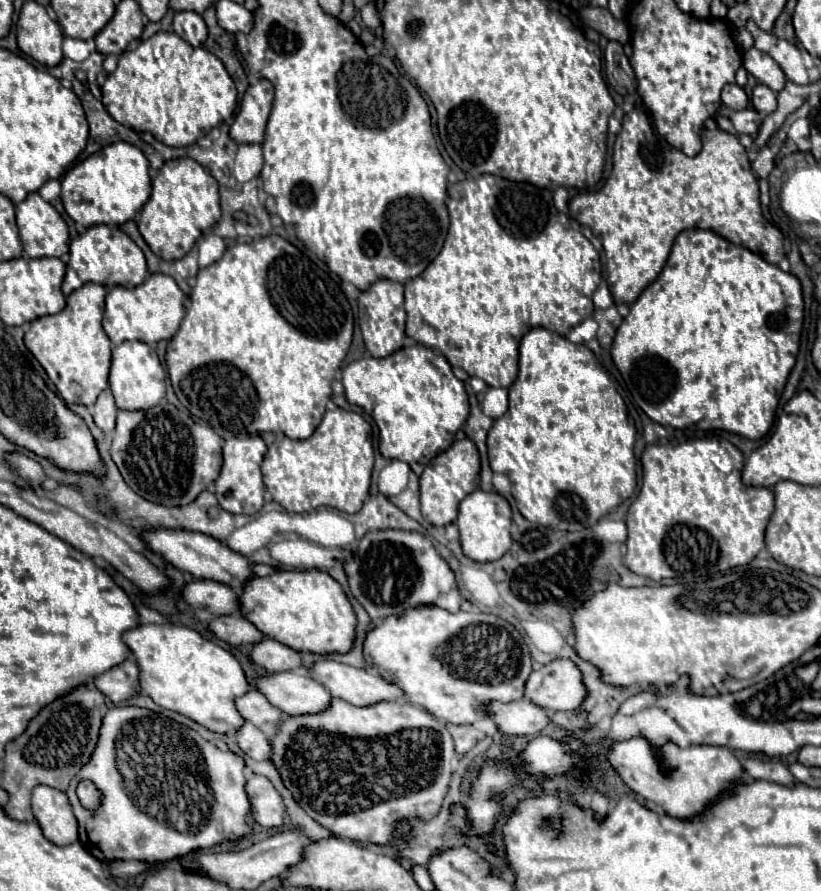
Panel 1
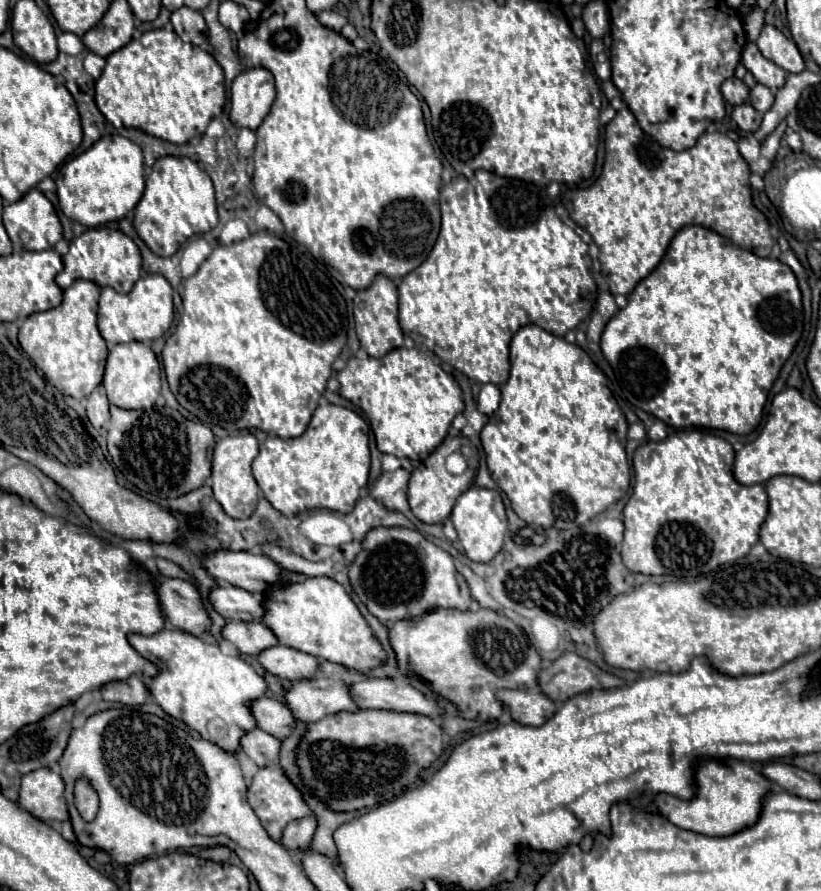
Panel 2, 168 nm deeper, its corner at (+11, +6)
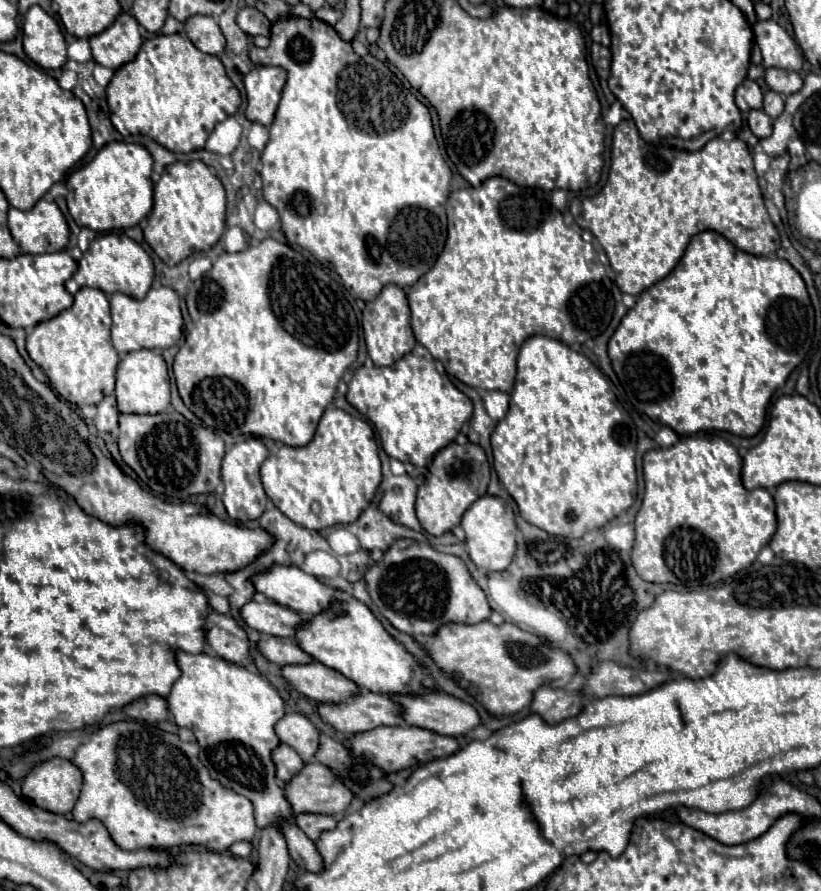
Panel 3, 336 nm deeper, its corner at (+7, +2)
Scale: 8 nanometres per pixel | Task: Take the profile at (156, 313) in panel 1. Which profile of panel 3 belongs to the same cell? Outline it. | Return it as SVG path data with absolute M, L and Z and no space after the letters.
M153 286L143 300L125 294L111 296L111 342L119 354L141 348L169 348L181 338L183 316L179 310L179 296L167 286Z

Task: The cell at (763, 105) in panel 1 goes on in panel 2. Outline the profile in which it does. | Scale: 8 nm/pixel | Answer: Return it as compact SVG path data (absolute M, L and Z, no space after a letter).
M757 84L753 90L751 90L751 96L749 96L749 104L759 110L759 112L767 112L771 106L773 106L773 92L763 86L763 84Z

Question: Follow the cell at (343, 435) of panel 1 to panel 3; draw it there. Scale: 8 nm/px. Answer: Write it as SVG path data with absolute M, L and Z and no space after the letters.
M329 406L321 416L317 432L307 446L293 448L293 446L277 444L275 452L271 452L261 466L261 482L265 494L289 520L293 520L295 524L307 530L321 530L333 524L351 524L353 520L357 520L361 510L375 496L381 478L383 478L381 462L379 462L373 428L365 420L355 418L343 412L341 408L333 408L333 406Z

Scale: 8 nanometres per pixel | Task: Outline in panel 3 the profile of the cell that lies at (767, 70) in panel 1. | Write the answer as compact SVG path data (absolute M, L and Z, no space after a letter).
M767 68L765 70L765 82L771 90L783 94L783 96L789 96L793 92L797 92L803 84L803 78L797 74L797 72L791 72L791 70L781 70L781 68Z

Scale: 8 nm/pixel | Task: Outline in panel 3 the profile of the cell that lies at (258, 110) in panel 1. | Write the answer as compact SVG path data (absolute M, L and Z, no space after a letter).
M255 66L243 78L243 84L247 94L245 116L251 122L271 126L285 84L285 70L277 66Z

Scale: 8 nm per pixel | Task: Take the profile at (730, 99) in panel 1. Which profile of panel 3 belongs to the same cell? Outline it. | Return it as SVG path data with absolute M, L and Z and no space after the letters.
M743 80L737 90L735 90L735 104L737 108L747 114L753 108L761 108L763 106L763 92L757 86L755 80Z

